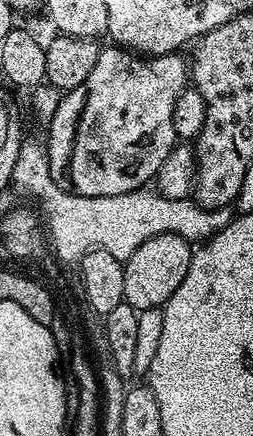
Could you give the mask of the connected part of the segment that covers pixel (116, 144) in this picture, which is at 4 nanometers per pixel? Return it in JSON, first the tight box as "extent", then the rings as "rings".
{"extent":[45,45,189,197],"rings":[[[118,45],[104,46],[97,57],[97,65],[93,65],[93,73],[89,73],[89,77],[85,77],[85,81],[81,85],[77,85],[72,91],[66,92],[60,98],[57,105],[57,113],[53,113],[53,117],[49,120],[48,127],[51,128],[48,129],[47,135],[45,134],[45,147],[56,160],[67,159],[67,179],[71,182],[68,184],[70,190],[74,191],[75,194],[84,195],[85,197],[113,197],[121,193],[129,193],[130,191],[146,188],[154,180],[155,174],[161,169],[161,161],[165,161],[165,157],[169,157],[169,153],[177,145],[173,109],[175,108],[177,97],[189,83],[189,63],[186,58],[182,59],[181,56],[182,54],[172,53],[170,55],[156,55],[147,58],[138,53],[132,53]]]}

